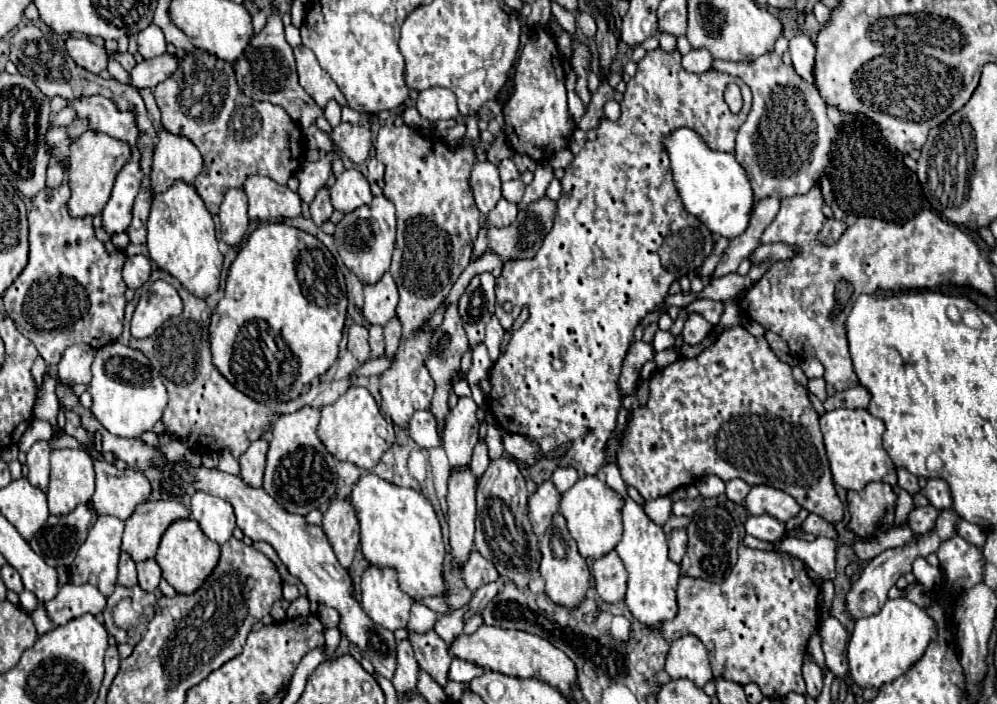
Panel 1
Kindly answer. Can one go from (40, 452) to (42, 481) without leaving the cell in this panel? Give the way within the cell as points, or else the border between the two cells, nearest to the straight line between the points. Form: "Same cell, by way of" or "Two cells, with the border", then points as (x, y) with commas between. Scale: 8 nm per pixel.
Same cell, by way of (40, 467)

